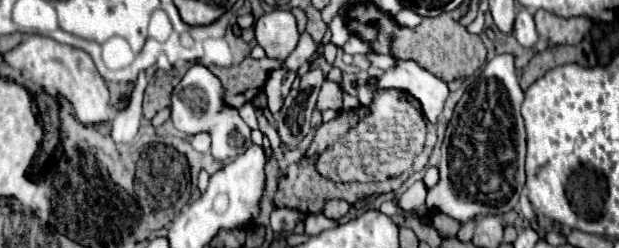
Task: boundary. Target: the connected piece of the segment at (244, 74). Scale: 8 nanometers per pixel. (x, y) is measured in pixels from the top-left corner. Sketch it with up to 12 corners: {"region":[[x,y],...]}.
{"region":[[246,58],[230,68],[210,68],[226,92],[224,104],[240,108],[262,90],[284,62]]}

